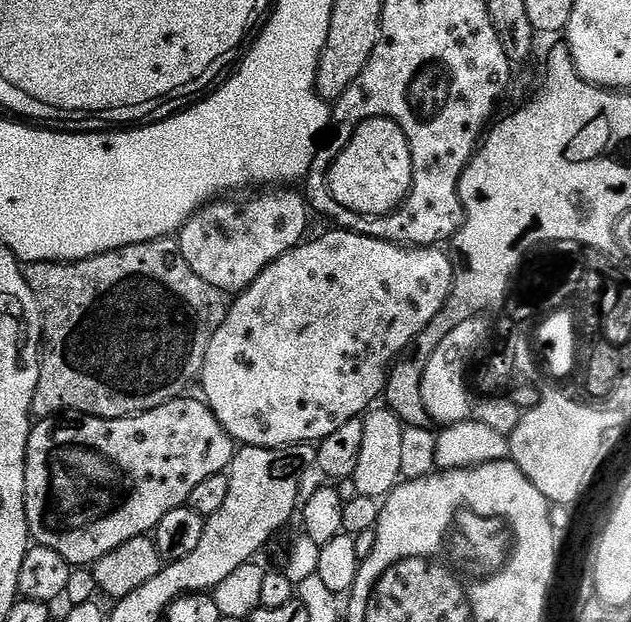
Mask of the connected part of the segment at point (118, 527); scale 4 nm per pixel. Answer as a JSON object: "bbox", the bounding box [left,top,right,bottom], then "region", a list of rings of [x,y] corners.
{"bbox":[26,396,236,568],"region":[[[183,396],[173,398],[171,402],[160,404],[160,408],[152,408],[143,414],[133,414],[130,418],[91,418],[89,416],[55,416],[35,421],[30,427],[30,439],[26,449],[26,519],[31,539],[37,545],[52,548],[52,552],[60,552],[64,560],[74,568],[90,568],[99,562],[108,552],[120,548],[120,544],[128,544],[128,540],[147,537],[176,508],[189,503],[192,492],[198,485],[204,484],[208,476],[229,471],[230,461],[234,458],[236,443],[218,423],[216,416],[201,397]]]}

